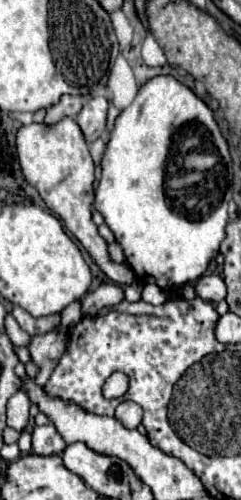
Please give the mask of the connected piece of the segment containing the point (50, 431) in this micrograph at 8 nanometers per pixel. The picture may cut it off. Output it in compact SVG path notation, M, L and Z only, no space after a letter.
M52 423L34 427L32 431L32 451L36 455L60 455L66 449L64 439Z

